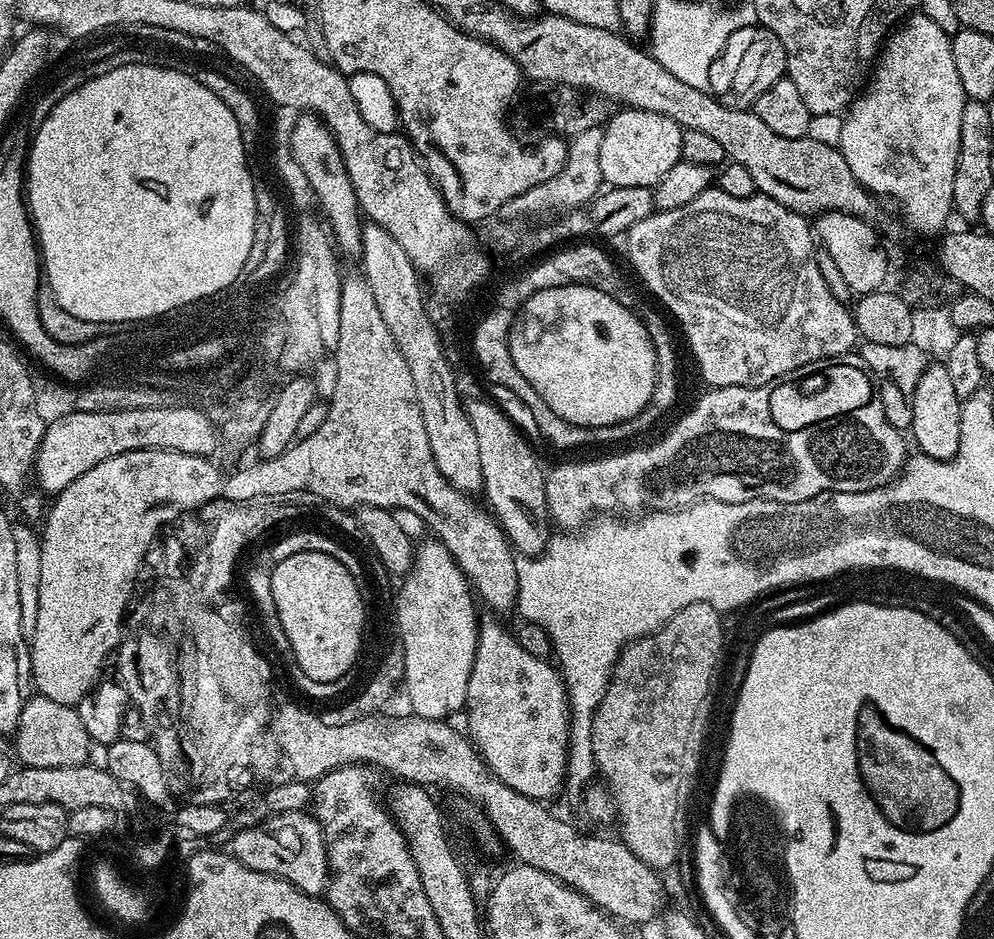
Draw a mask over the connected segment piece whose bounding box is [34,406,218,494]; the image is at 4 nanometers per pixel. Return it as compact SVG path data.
M199 407L114 410L110 413L77 411L45 427L36 455L34 480L40 483L38 488L41 493L55 494L66 490L74 478L82 478L86 470L94 470L98 462L106 462L106 458L147 448L165 448L171 452L211 457L216 440L218 442L218 428L213 417Z

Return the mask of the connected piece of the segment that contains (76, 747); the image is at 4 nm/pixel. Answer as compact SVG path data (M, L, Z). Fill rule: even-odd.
M39 694L33 695L24 703L22 718L18 718L14 739L16 739L15 759L26 768L82 766L88 763L88 751L93 743L86 734L86 726L82 726L79 711L73 705L53 702L51 698Z

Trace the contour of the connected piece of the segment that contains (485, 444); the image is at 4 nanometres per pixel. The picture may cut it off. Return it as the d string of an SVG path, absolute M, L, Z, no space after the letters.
M469 399L466 407L474 434L478 437L478 450L482 454L482 496L488 499L487 507L499 520L513 549L525 557L535 557L543 553L550 543L545 469L540 469L539 458L532 453L523 434L512 425L511 418L503 416L490 401Z

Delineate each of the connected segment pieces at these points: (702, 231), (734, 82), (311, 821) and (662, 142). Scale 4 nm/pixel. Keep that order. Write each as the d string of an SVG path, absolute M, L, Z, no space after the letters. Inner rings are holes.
M713 186L698 194L694 202L686 202L686 206L678 206L678 210L654 211L644 221L638 222L627 231L626 240L628 240L628 260L632 263L633 270L640 275L641 282L672 311L671 319L673 321L676 319L680 323L680 328L688 339L688 348L692 351L697 366L700 367L700 376L705 380L705 385L713 388L726 386L757 388L766 382L774 382L782 374L790 374L790 370L798 370L810 362L835 360L838 356L849 355L857 347L856 319L853 318L845 301L830 294L830 286L826 286L826 278L822 278L822 270L818 270L816 261L818 248L814 243L813 225L794 210L774 202L774 198L759 194L750 198L733 198L721 188Z
M745 23L730 34L728 45L721 52L720 59L712 65L713 77L719 78L723 72L732 72L722 93L724 103L730 108L751 109L756 99L766 90L770 90L774 82L785 79L788 71L788 59L782 42L778 42L778 38L769 28L752 24Z
M304 810L278 812L261 819L256 825L239 829L235 834L230 852L238 862L242 862L242 866L282 878L308 896L325 895L330 875L328 851L324 845L324 831L315 815Z
M621 107L620 112L603 125L602 150L598 166L602 166L604 184L613 188L638 186L655 189L670 166L682 159L682 138L685 129L666 114L654 114L641 108Z

